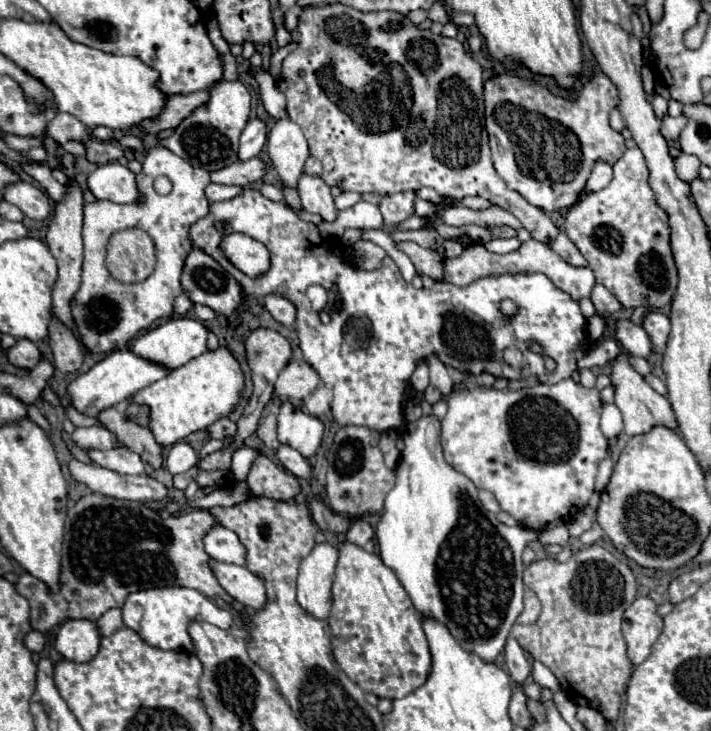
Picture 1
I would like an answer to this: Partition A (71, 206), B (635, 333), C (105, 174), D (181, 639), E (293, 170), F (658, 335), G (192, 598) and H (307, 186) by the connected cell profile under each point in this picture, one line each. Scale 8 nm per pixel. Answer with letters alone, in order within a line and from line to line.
A
B
C
D G
E
F
H

